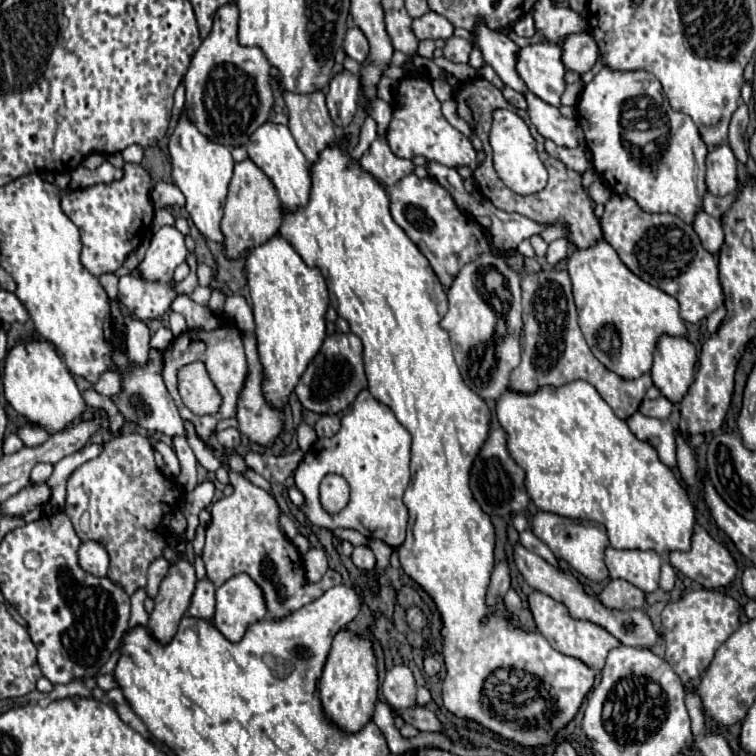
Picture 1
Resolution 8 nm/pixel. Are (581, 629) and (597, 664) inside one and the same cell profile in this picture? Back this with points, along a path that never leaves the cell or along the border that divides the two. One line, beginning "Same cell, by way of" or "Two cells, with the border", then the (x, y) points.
Same cell, by way of (593, 647)

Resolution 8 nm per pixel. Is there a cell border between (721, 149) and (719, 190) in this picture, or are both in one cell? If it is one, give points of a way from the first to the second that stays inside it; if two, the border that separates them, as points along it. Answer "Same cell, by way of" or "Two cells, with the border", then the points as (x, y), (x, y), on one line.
Same cell, by way of (724, 171)

